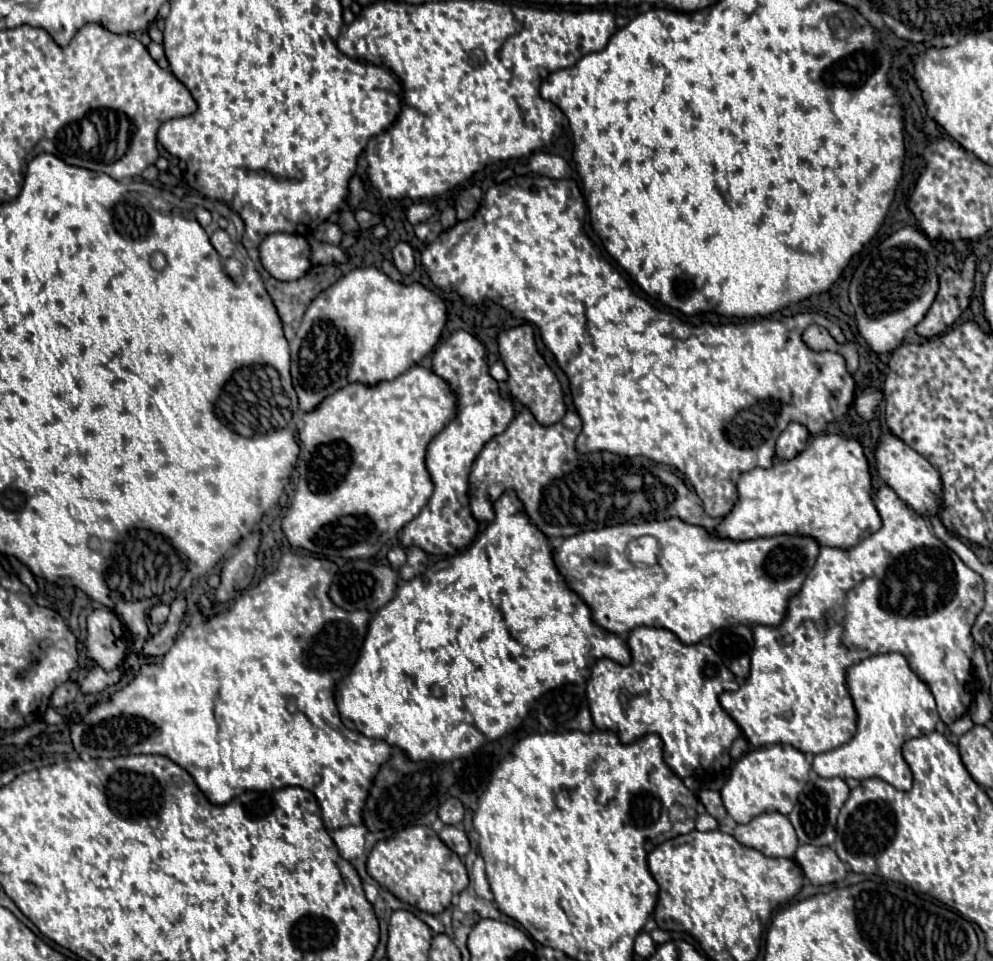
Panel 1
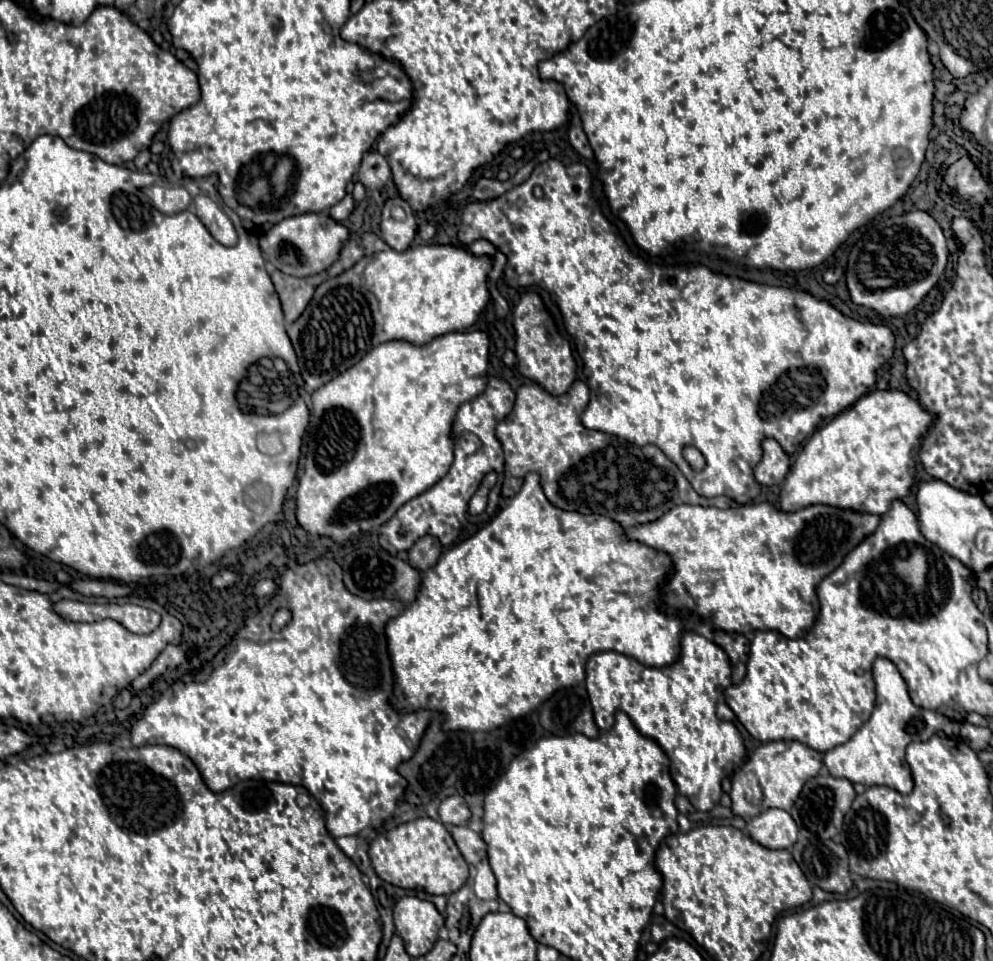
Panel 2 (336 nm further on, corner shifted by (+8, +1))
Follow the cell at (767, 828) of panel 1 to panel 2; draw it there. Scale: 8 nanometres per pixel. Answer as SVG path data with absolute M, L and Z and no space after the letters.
M769 808L747 822L747 830L755 842L771 850L787 850L797 842L797 824L781 808Z

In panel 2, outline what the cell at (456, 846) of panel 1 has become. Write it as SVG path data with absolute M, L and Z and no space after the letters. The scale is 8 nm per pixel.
M449 826L449 830L451 830L453 840L459 846L463 858L469 864L479 864L481 860L487 858L487 844L483 842L481 834L473 832L467 826Z

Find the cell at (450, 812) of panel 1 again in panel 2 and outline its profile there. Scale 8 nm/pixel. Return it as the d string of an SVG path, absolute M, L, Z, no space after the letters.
M455 794L441 802L439 816L441 816L443 824L467 824L467 820L471 818L471 810L469 810L465 798Z

